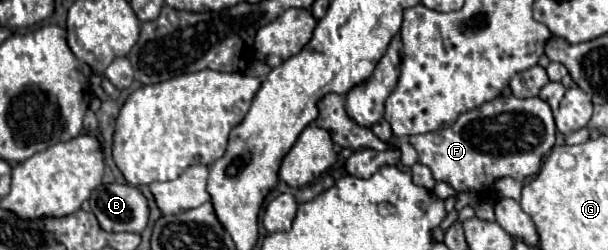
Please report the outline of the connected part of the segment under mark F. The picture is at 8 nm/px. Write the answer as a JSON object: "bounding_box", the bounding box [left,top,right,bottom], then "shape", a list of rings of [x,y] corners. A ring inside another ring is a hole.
{"bounding_box":[410,95,556,195],"shape":[[[500,95],[464,115],[446,129],[412,135],[410,145],[416,149],[420,163],[430,167],[436,181],[448,183],[454,191],[474,191],[484,195],[496,179],[512,177],[522,181],[540,171],[542,157],[556,143],[556,125],[552,111],[540,97],[518,99]]]}

